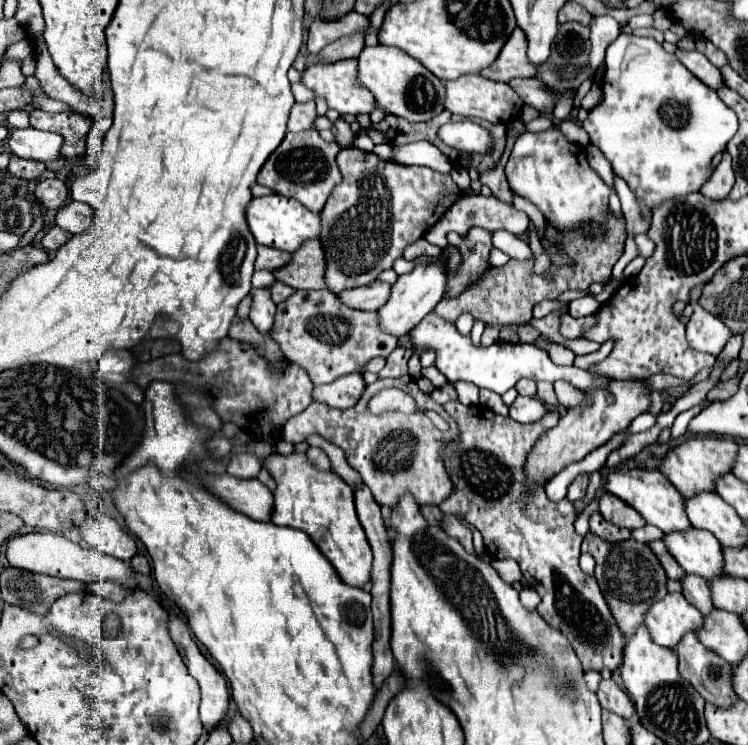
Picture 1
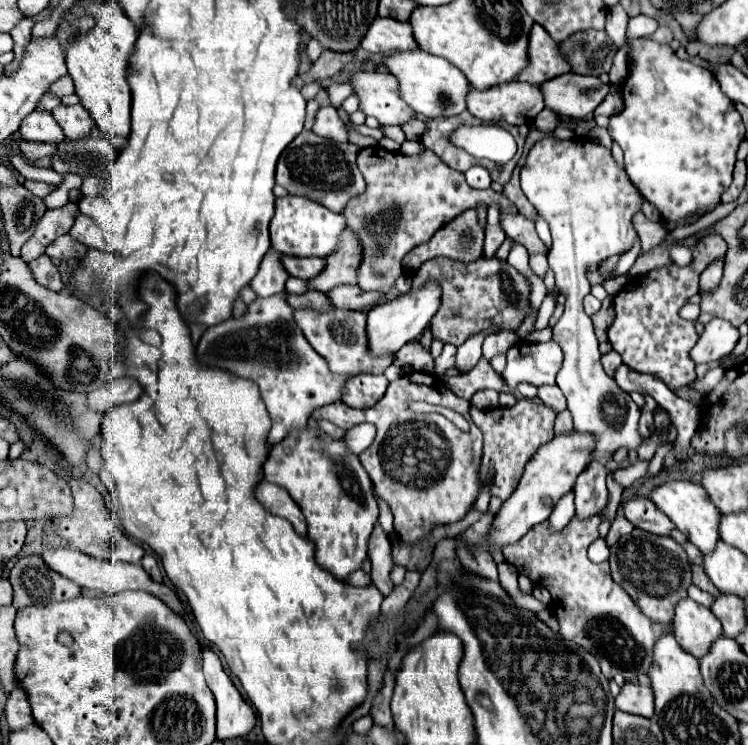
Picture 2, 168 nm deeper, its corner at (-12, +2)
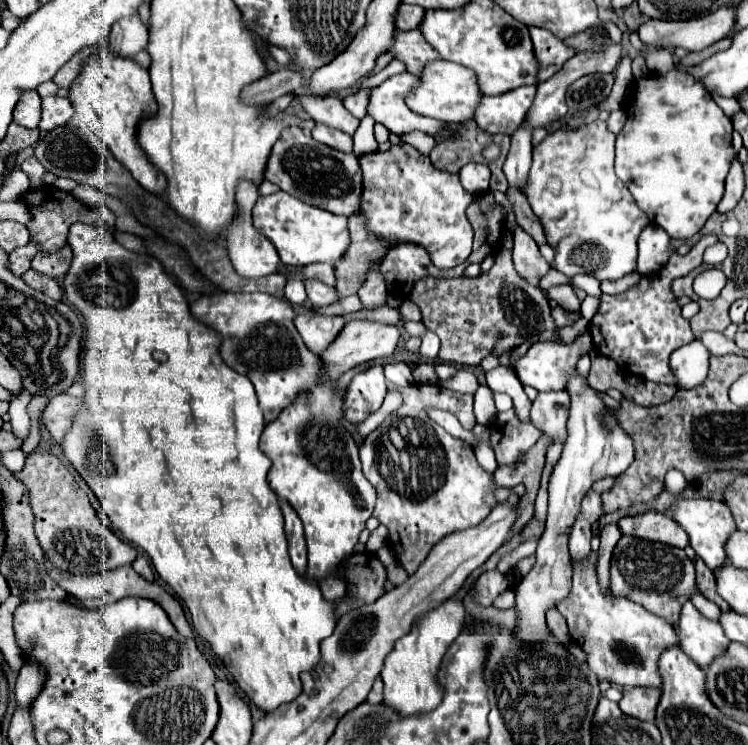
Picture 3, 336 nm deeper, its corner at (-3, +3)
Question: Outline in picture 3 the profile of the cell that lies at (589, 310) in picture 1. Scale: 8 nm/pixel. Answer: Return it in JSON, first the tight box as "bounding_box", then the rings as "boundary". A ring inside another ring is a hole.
{"bounding_box":[547,284,581,312],"boundary":[[[569,284],[549,288],[549,290],[547,290],[547,296],[549,296],[551,300],[555,300],[559,306],[567,308],[567,310],[575,310],[575,312],[577,312],[579,306],[581,306],[581,298],[575,294],[575,290],[573,290]]]}

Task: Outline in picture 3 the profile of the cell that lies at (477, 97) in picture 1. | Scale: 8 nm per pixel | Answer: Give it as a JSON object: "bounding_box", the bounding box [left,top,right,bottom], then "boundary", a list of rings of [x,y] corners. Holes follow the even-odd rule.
{"bounding_box":[473,86,535,134],"boundary":[[[521,86],[497,96],[481,96],[473,120],[485,132],[513,134],[523,124],[535,92],[535,86]]]}

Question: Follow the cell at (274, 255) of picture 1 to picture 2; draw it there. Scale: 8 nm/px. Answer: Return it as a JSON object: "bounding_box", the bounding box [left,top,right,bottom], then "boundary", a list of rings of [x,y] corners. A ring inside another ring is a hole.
{"bounding_box":[282,255,326,281],"boundary":[[[286,255],[286,257],[282,257],[282,261],[284,261],[286,271],[290,271],[292,277],[300,277],[306,281],[318,277],[326,267],[324,259],[288,259],[288,255]]]}

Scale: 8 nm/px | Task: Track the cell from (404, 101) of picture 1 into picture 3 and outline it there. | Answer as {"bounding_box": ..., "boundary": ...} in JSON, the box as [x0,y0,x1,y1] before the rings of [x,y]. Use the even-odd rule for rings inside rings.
{"bounding_box":[407,60,481,124],"boundary":[[[435,60],[435,62],[427,62],[425,70],[421,70],[419,86],[411,90],[411,94],[407,96],[407,106],[417,114],[423,114],[447,124],[459,124],[463,120],[473,118],[473,110],[479,104],[479,96],[481,92],[477,88],[477,78],[471,70],[455,62]]]}

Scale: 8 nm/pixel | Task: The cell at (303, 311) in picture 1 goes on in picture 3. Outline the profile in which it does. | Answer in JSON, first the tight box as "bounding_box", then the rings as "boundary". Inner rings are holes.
{"bounding_box":[295,314,345,354],"boundary":[[[297,314],[295,326],[307,344],[307,348],[315,354],[323,354],[327,346],[339,336],[339,332],[345,326],[345,320],[341,316],[325,318],[325,316],[311,316],[311,314]]]}

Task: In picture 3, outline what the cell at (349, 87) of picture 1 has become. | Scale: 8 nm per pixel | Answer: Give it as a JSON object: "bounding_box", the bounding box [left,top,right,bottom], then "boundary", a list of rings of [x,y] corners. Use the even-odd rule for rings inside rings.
{"bounding_box":[367,72,445,136],"boundary":[[[401,72],[401,74],[387,78],[381,86],[371,90],[367,114],[375,122],[383,124],[387,130],[395,132],[397,136],[413,132],[413,130],[421,130],[425,134],[435,136],[439,130],[445,128],[445,122],[439,122],[439,120],[433,120],[427,116],[419,116],[419,114],[411,112],[405,104],[405,96],[417,84],[419,84],[419,78],[409,72]]]}

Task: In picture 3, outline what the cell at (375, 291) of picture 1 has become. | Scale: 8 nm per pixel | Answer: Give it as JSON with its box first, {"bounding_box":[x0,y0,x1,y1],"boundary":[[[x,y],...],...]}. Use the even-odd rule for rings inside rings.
{"bounding_box":[305,280,339,308],"boundary":[[[305,280],[305,290],[307,290],[309,304],[315,308],[329,306],[329,304],[335,304],[339,300],[337,290],[333,286],[327,286],[327,284],[317,282],[317,280]]]}

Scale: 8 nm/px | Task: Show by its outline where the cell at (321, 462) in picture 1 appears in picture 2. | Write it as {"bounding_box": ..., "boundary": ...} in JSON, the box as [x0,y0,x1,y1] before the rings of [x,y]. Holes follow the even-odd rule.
{"bounding_box":[346,423,376,455],"boundary":[[[360,423],[346,433],[346,443],[352,453],[360,455],[362,451],[366,451],[372,445],[374,437],[376,437],[376,427],[372,423]]]}

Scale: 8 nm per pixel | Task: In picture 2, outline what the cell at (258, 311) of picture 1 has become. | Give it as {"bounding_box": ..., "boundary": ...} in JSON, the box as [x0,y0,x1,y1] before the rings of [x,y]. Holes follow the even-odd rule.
{"bounding_box":[252,251,290,297],"boundary":[[[268,251],[260,263],[258,273],[252,279],[252,289],[258,297],[268,297],[284,291],[284,283],[290,277],[282,265],[282,255],[276,251]]]}

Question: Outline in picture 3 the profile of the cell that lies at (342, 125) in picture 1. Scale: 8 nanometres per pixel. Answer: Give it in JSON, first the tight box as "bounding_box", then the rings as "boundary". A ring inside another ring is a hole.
{"bounding_box":[343,90,369,118],"boundary":[[[361,90],[361,92],[353,92],[349,94],[343,104],[345,108],[355,116],[355,118],[363,118],[367,114],[367,102],[369,102],[369,90]]]}

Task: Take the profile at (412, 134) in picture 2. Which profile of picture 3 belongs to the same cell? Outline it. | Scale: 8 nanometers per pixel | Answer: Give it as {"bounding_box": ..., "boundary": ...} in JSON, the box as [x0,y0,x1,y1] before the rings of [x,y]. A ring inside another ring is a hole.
{"bounding_box":[401,132,435,156],"boundary":[[[409,132],[409,134],[403,134],[401,140],[407,142],[407,144],[411,144],[411,146],[415,146],[415,148],[419,148],[425,156],[435,146],[435,138],[429,136],[429,134],[425,134],[425,132]]]}

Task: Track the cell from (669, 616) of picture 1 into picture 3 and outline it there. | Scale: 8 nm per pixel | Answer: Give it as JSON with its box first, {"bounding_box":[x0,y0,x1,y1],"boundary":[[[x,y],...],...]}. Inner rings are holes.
{"bounding_box":[677,602,729,670],"boundary":[[[685,602],[681,608],[677,636],[679,648],[685,650],[685,654],[703,670],[707,670],[711,660],[725,652],[729,644],[729,638],[723,634],[719,622],[705,618],[691,602]]]}

